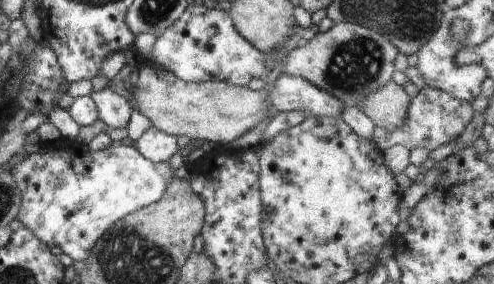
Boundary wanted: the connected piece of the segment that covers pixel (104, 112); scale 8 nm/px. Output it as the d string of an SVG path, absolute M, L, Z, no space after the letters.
M106 86L101 91L92 91L89 95L98 109L98 119L112 129L125 129L133 108L123 96Z

